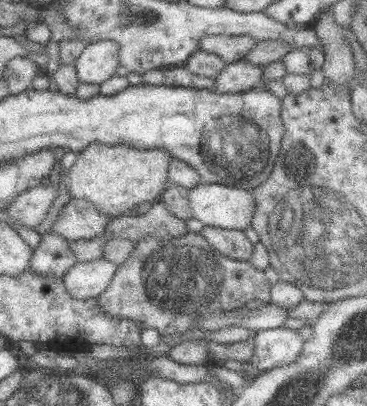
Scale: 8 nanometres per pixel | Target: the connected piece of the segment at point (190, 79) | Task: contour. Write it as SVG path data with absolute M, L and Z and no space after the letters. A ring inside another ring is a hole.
M183 65L157 68L142 73L143 84L177 86L213 90L215 78L201 77L187 71Z

